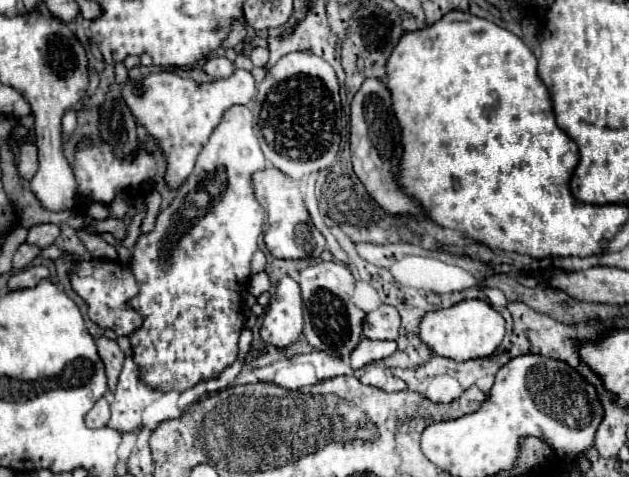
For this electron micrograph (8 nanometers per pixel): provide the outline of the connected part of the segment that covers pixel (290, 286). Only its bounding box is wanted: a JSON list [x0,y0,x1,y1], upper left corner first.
[260,277,302,349]

